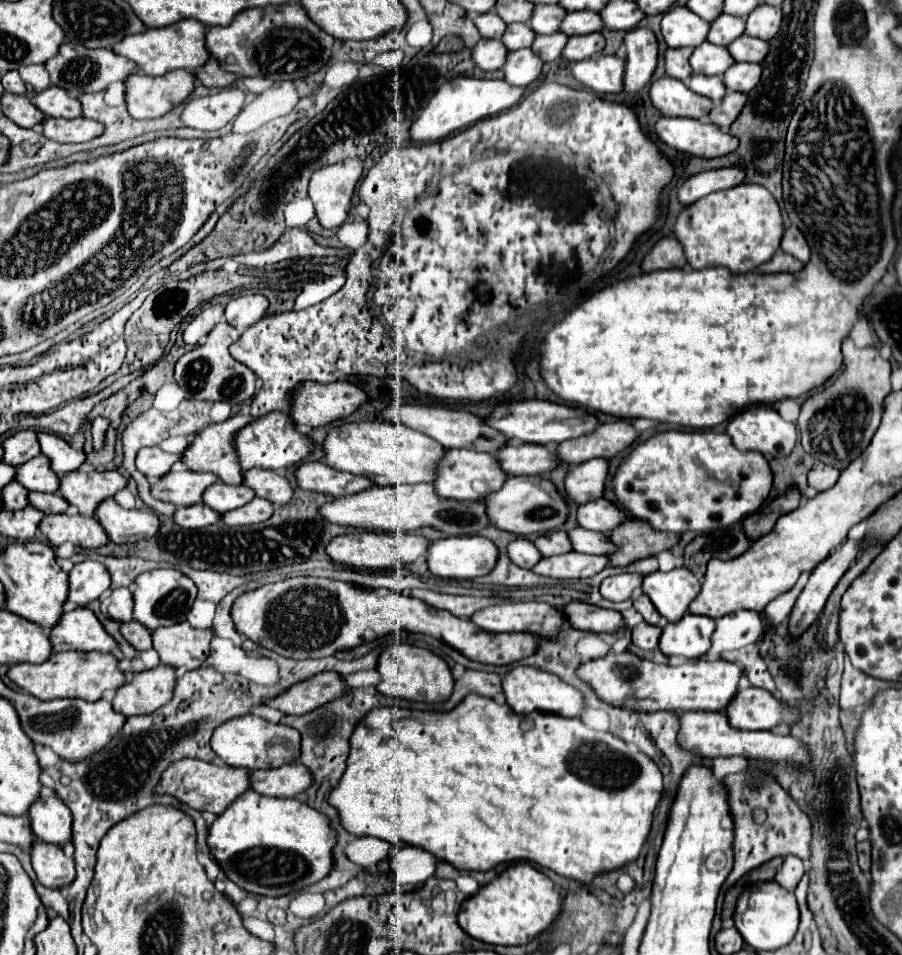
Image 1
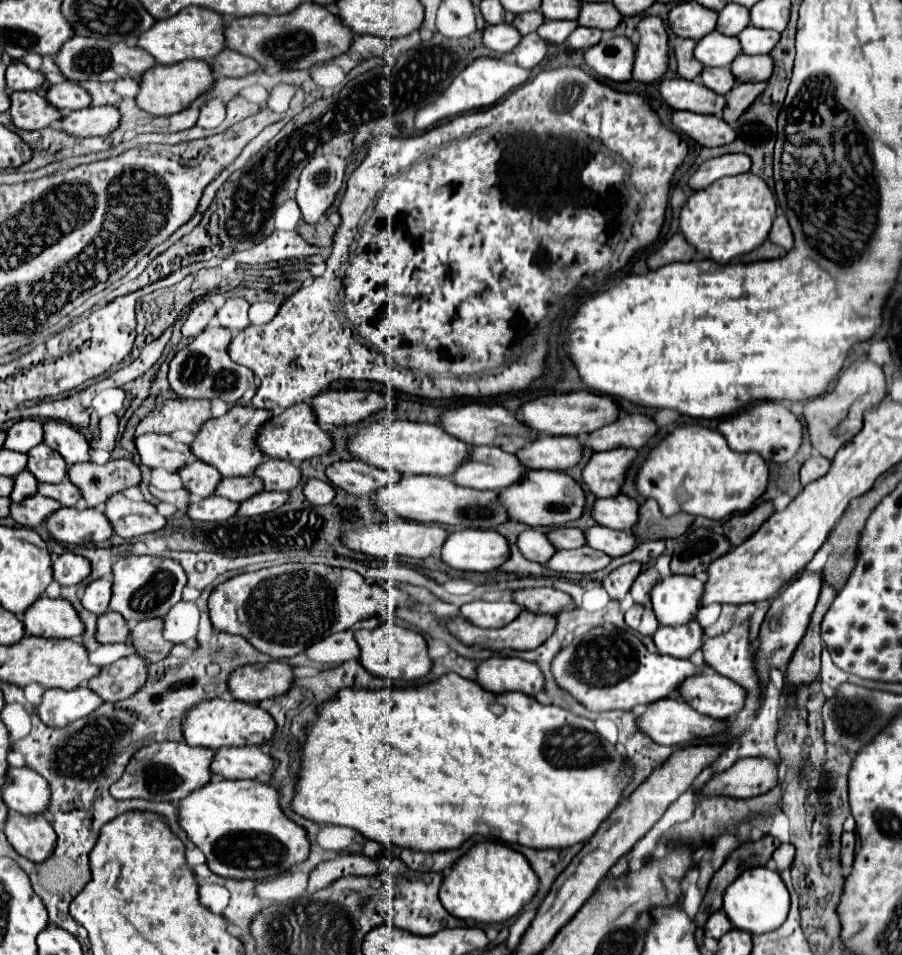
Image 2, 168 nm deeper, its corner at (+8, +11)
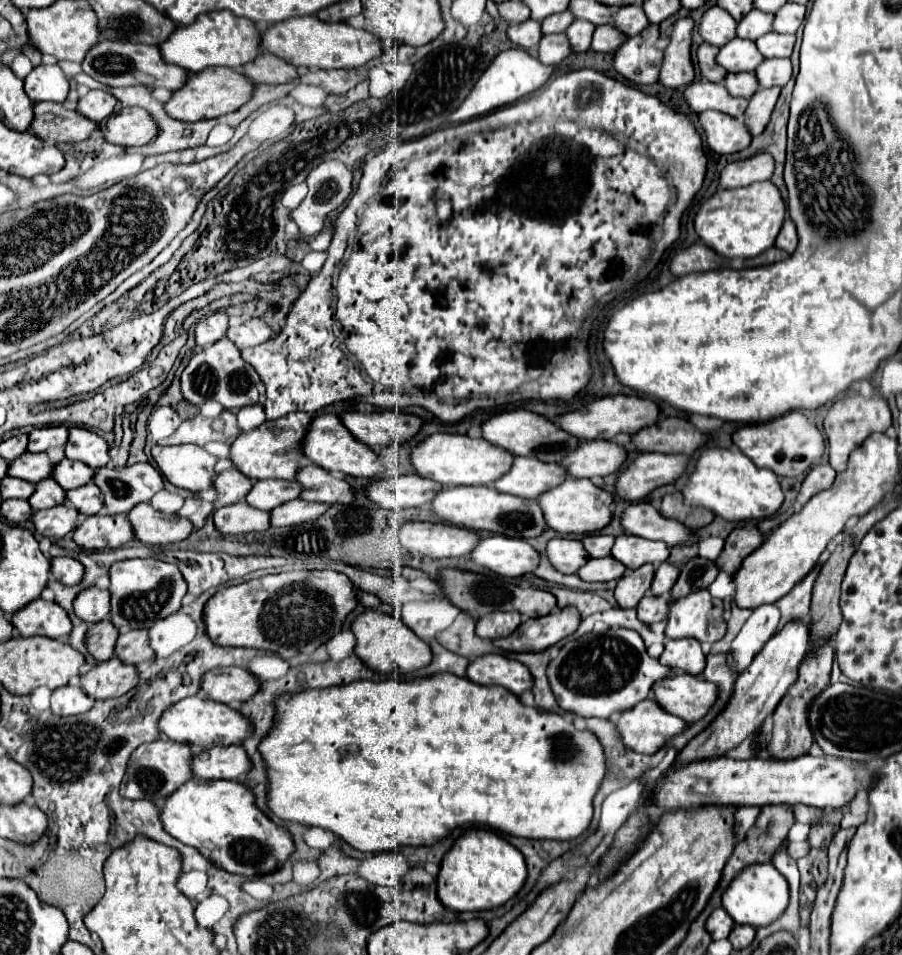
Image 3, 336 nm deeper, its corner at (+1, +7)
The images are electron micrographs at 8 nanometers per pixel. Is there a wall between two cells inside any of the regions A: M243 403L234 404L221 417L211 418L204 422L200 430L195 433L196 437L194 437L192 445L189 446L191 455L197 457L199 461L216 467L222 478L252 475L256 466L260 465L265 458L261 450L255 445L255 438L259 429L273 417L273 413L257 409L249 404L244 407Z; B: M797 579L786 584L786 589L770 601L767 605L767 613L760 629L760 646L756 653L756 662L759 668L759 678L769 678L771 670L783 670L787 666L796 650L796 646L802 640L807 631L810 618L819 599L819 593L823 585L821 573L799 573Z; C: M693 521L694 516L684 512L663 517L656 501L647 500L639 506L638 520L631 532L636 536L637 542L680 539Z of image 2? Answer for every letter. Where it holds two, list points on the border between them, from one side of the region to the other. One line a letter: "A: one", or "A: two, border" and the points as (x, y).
A: one
B: one
C: one

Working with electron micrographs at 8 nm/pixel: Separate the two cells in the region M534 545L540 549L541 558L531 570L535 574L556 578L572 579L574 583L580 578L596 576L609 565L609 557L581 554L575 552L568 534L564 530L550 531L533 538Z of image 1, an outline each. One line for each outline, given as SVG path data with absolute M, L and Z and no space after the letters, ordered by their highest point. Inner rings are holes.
M564 530L550 531L543 535L534 536L533 541L543 557L568 554L568 552L574 551L572 542Z
M568 552L551 557L541 558L531 570L535 574L556 578L559 580L572 579L574 583L580 578L584 579L596 576L609 565L609 557L581 554L581 552Z

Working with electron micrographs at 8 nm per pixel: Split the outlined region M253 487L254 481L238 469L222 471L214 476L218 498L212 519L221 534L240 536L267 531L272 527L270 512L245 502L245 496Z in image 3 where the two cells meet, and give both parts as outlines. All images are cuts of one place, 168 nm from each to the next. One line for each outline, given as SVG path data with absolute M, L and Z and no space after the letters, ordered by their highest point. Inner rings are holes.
M235 470L222 471L214 476L214 489L218 494L215 508L245 501L245 496L254 487L254 481L244 473Z
M245 501L215 508L212 517L221 534L240 536L267 531L272 527L270 512L252 507Z

